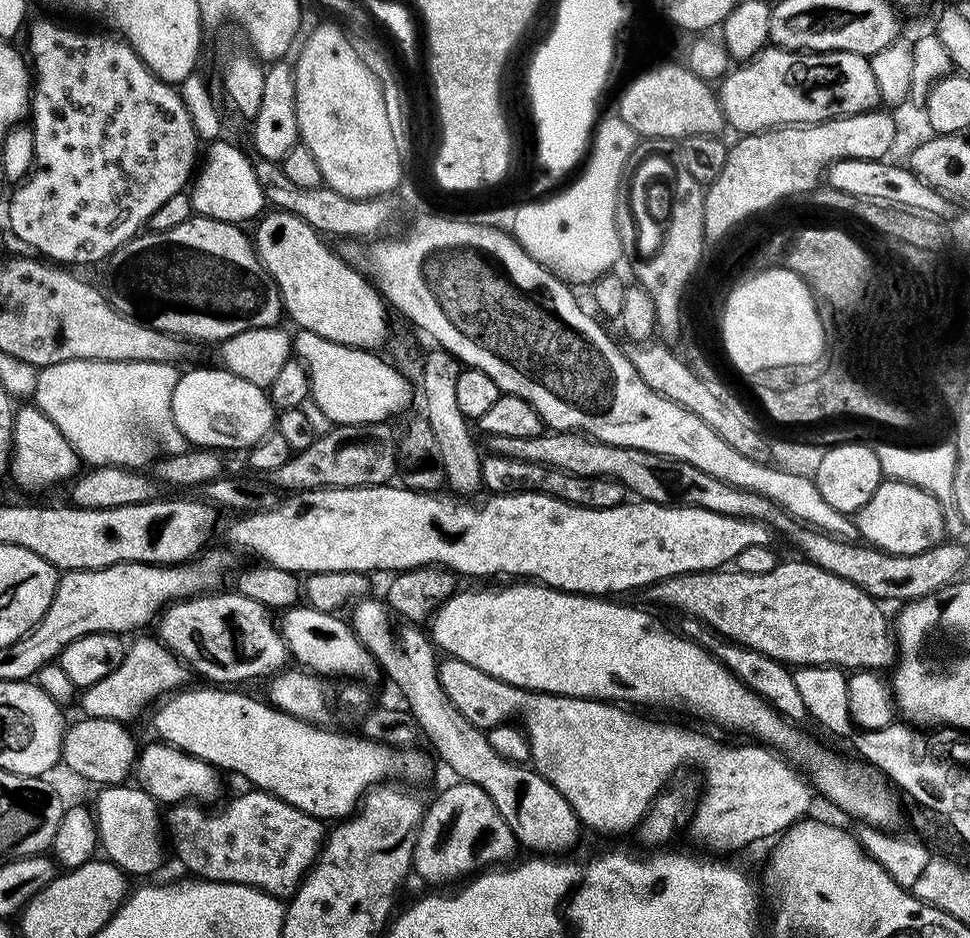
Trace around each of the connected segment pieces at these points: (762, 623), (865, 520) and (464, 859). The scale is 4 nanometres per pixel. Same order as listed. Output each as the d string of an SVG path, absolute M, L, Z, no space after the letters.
M792 560L789 564L780 562L768 572L758 574L751 570L693 572L690 576L675 576L651 585L650 593L658 603L681 608L688 612L684 614L700 621L725 640L760 652L785 666L843 670L891 669L898 660L898 644L894 639L893 629L892 632L888 629L888 620L880 609L883 607L854 582L819 568L814 563L800 560Z
M881 479L878 490L866 502L859 512L855 513L854 523L858 529L859 535L865 536L867 543L873 548L879 548L880 551L891 556L913 556L922 554L932 547L941 543L945 539L944 535L944 512L940 509L940 504L934 497L927 494L925 489L918 486L907 484L904 481L894 479Z
M452 783L456 784L450 785L445 792L438 793L436 801L427 805L424 820L420 823L420 829L416 831L412 866L415 875L420 875L428 884L453 883L452 885L455 885L481 870L488 870L501 862L511 861L513 859L511 856L518 851L516 835L512 833L510 826L506 826L502 814L498 814L498 810L486 792L476 784Z

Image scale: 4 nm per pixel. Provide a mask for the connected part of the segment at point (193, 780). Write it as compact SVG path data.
M155 742L139 749L134 769L134 780L138 787L164 806L185 802L206 802L220 792L221 773L205 760L186 754L170 744Z

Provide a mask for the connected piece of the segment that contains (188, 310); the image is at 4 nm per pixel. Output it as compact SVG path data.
M196 214L180 224L165 227L163 230L165 232L145 231L143 234L132 237L121 248L116 248L110 252L107 260L103 261L104 286L102 285L102 292L108 304L112 305L117 312L133 318L143 318L145 321L150 322L153 328L168 332L171 336L183 338L185 341L187 341L186 339L209 340L215 346L223 341L234 338L236 335L242 334L244 331L250 331L252 328L275 328L281 323L282 301L280 292L276 289L276 283L271 280L263 267L260 267L253 241L249 235L247 237L242 232L243 229L239 225Z

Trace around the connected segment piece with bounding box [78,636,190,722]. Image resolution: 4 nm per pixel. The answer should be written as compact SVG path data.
M144 636L132 645L127 645L119 664L106 678L79 693L80 708L85 717L93 716L99 720L119 720L128 722L132 712L147 706L151 700L159 701L169 694L183 689L189 683L190 672L179 656L165 648L159 639Z

